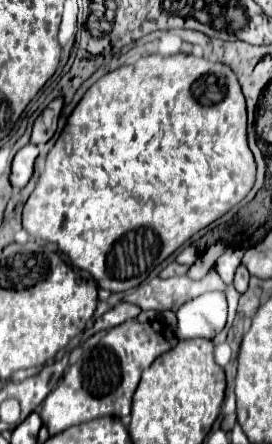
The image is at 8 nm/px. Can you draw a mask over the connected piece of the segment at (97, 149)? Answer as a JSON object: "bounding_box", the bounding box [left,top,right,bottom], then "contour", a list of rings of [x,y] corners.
{"bounding_box":[22,54,256,292],"contour":[[[152,54],[140,58],[136,64],[122,66],[118,70],[104,74],[96,84],[88,88],[84,98],[70,114],[54,148],[48,152],[46,170],[38,178],[36,188],[24,206],[22,226],[30,236],[54,242],[64,254],[68,254],[70,262],[76,268],[90,272],[100,288],[108,292],[124,292],[138,286],[158,264],[162,264],[190,236],[194,236],[198,230],[206,228],[208,224],[224,216],[232,206],[236,206],[250,192],[254,176],[256,164],[246,142],[246,104],[236,74],[222,62],[210,62],[206,58],[196,58],[192,54],[174,54],[174,56]]]}

